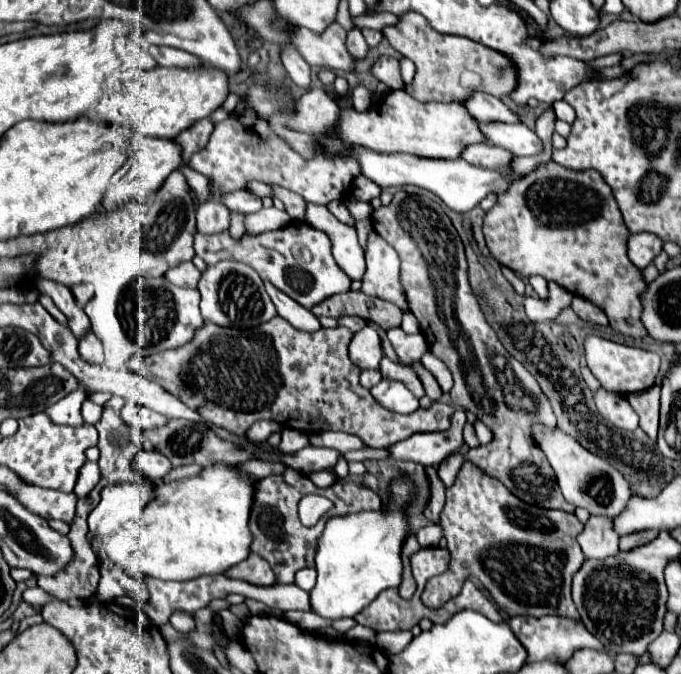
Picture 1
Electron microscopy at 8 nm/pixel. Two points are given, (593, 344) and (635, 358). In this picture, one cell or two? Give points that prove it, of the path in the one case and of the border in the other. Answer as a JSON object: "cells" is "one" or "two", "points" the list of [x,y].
{"cells":"one","points":[[615,360]]}

